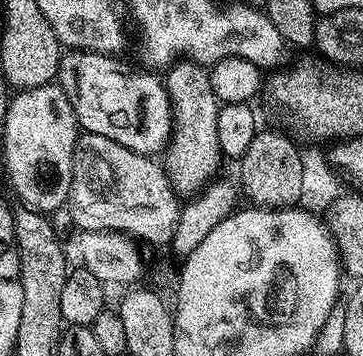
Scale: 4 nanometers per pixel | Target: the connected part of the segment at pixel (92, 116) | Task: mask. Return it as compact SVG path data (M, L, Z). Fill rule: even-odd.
M69 50L61 57L56 79L75 110L78 125L85 132L103 134L103 138L111 138L111 142L119 142L119 146L127 146L127 150L150 158L156 157L156 152L161 154L166 151L173 134L173 105L160 75L157 77L149 72L140 72L139 69L124 64L116 55L104 56L101 52Z

